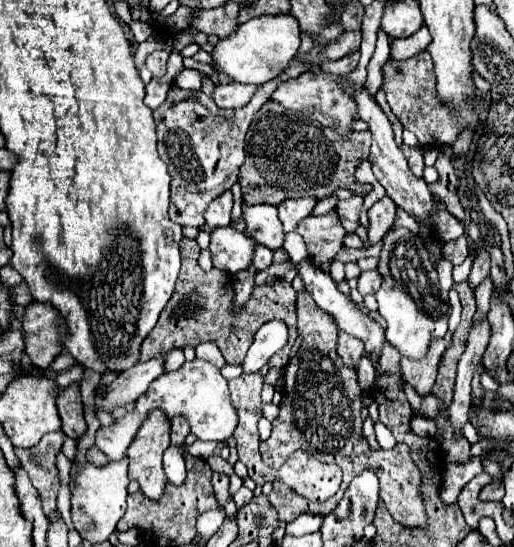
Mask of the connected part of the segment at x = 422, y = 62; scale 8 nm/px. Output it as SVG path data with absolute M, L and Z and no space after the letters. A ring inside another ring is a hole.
M421 51L415 57L409 57L405 61L387 61L383 67L383 91L387 97L387 103L393 111L393 115L401 121L403 129L409 129L417 135L419 143L423 147L445 147L445 145L453 145L455 139L459 137L459 133L465 127L473 127L477 125L477 111L475 105L473 107L465 107L465 111L461 111L463 115L453 115L453 111L449 111L449 107L445 107L445 103L441 103L441 99L437 99L437 91L435 91L435 75L433 75L433 61L429 51Z

